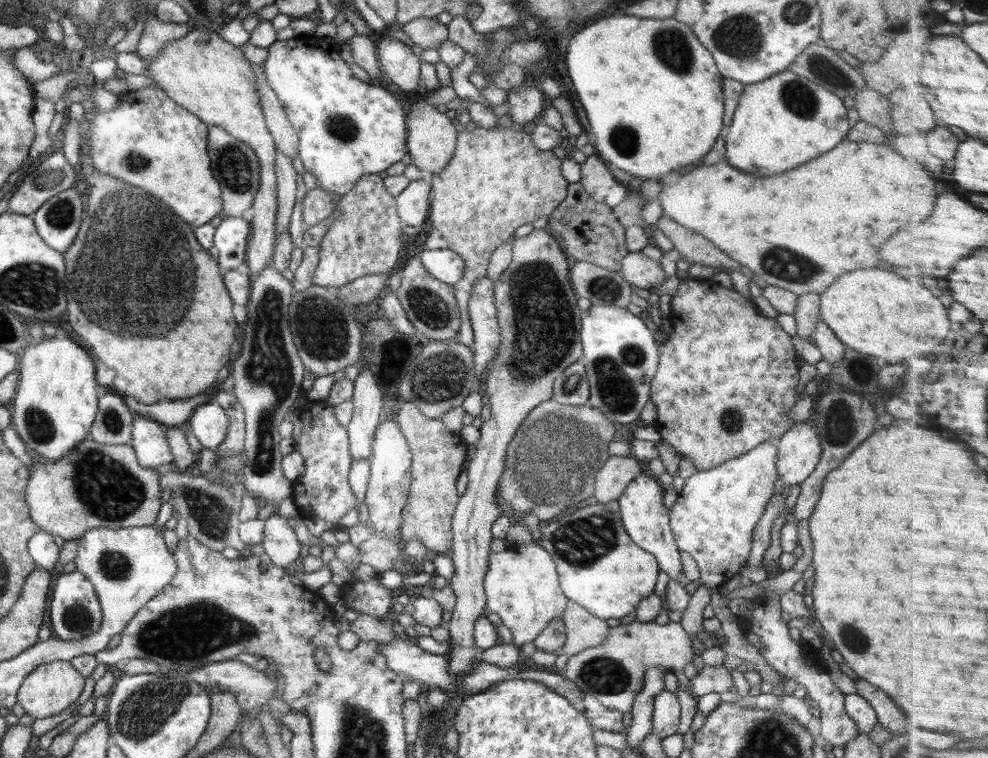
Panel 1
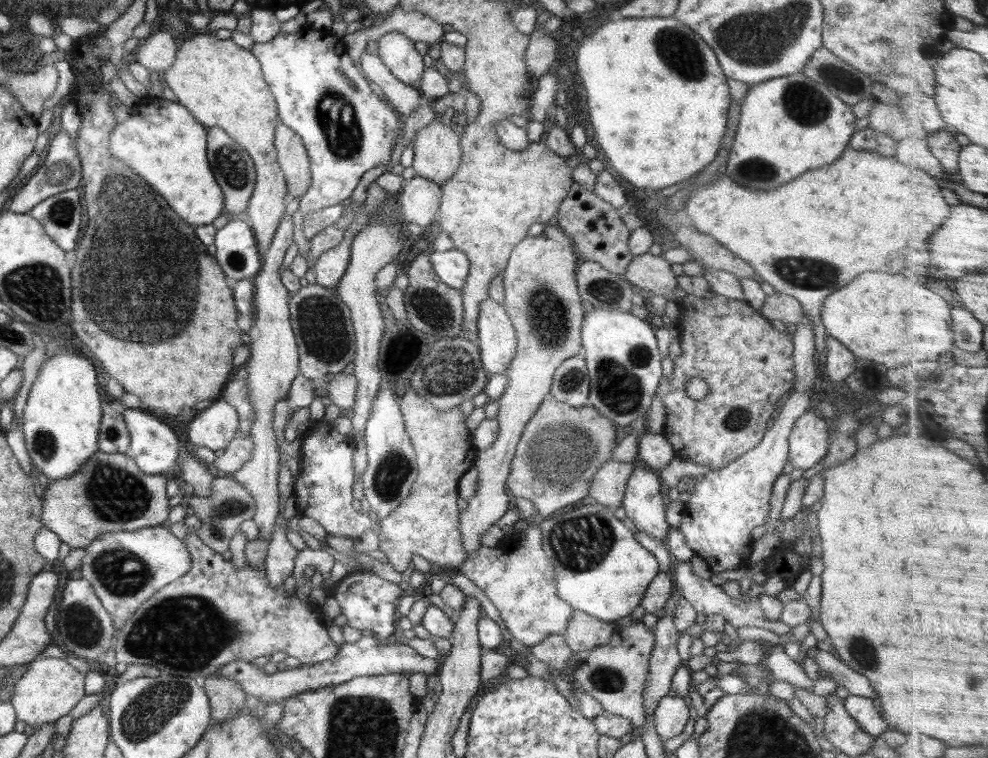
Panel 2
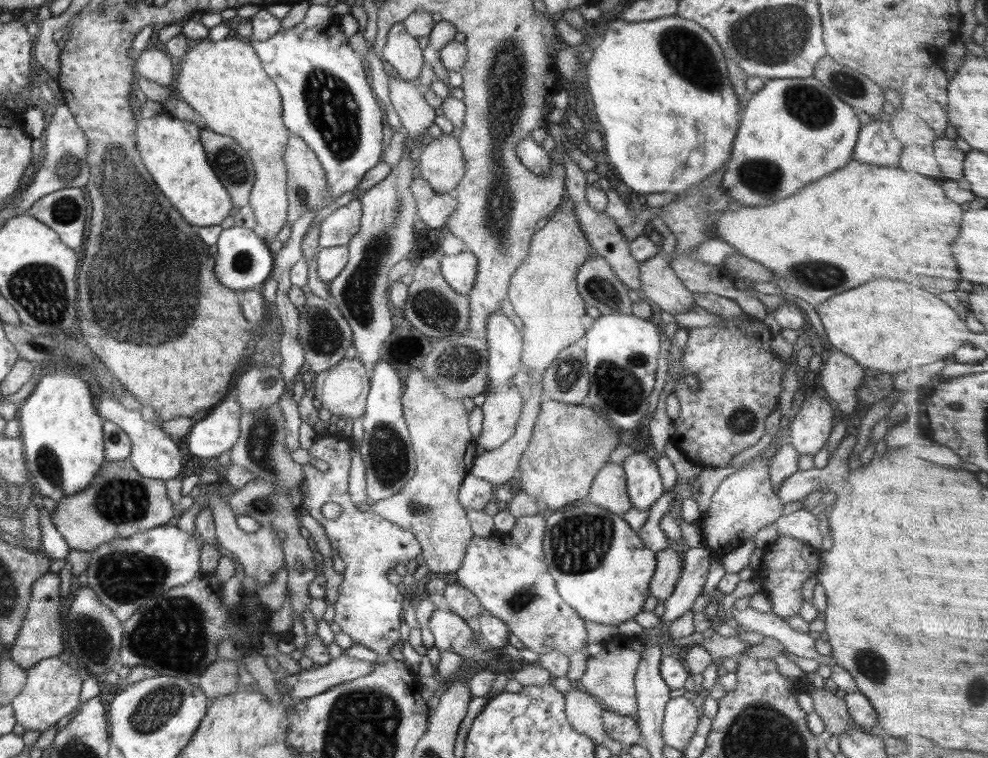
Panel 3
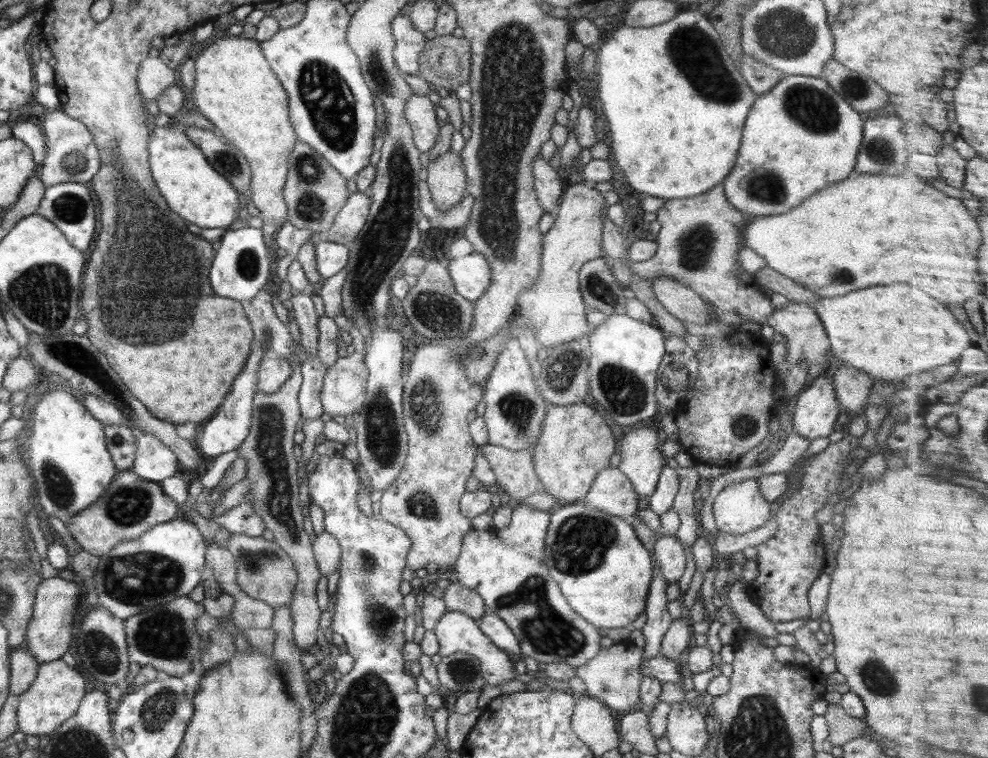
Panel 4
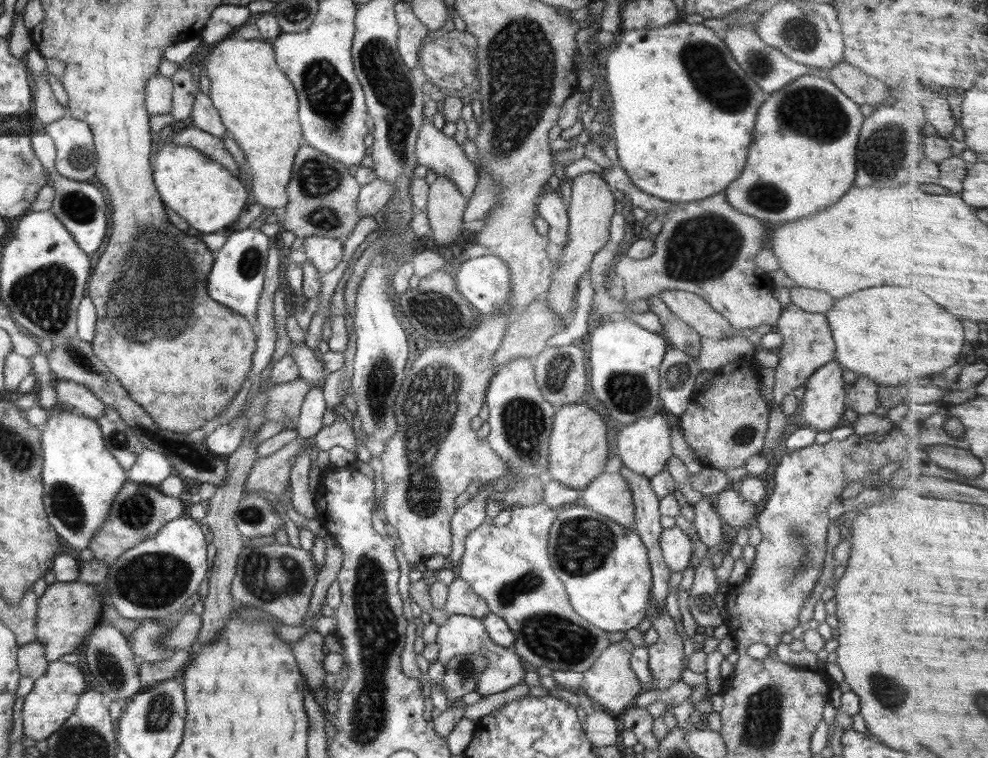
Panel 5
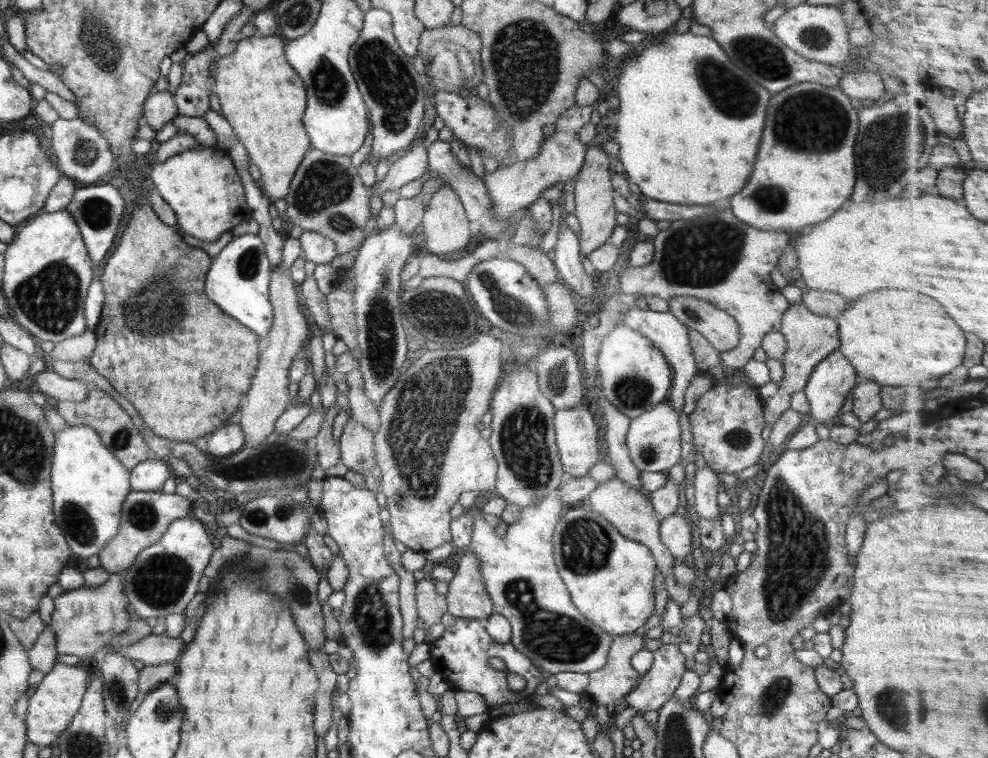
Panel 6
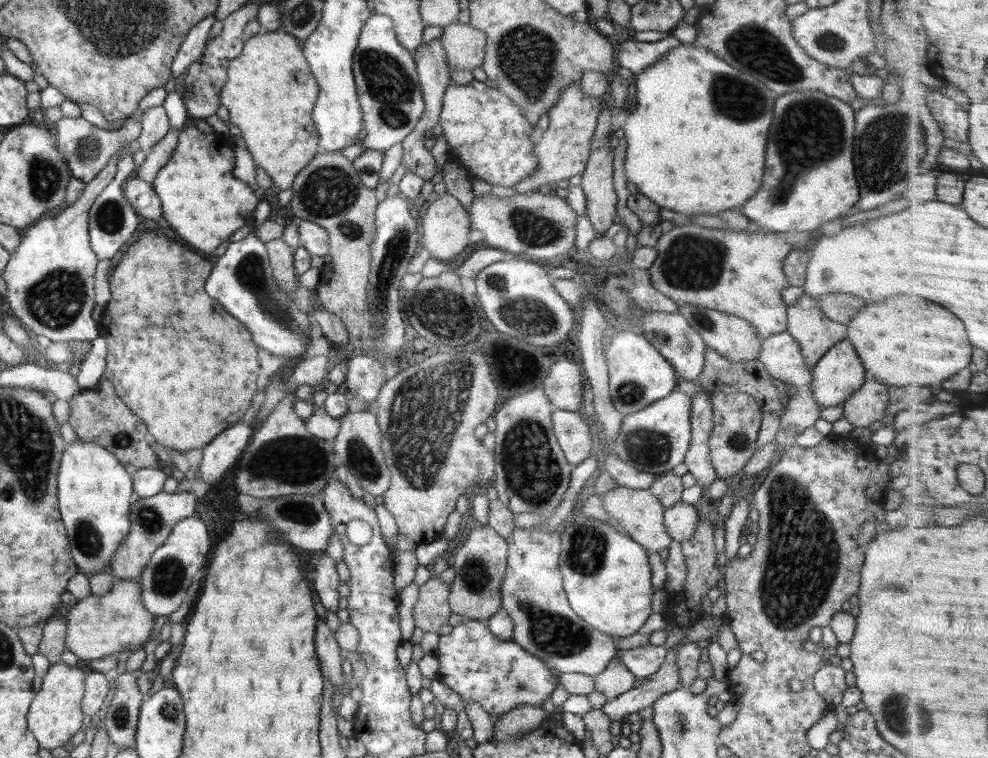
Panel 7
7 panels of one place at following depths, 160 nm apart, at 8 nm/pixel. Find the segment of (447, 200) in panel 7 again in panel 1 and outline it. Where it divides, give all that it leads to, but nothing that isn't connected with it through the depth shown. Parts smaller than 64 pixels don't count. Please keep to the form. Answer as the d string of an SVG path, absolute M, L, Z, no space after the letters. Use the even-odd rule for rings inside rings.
M423 100L414 102L410 108L407 120L407 155L409 162L417 166L426 177L440 172L447 164L455 151L456 127L446 114L438 112L437 108L428 106Z

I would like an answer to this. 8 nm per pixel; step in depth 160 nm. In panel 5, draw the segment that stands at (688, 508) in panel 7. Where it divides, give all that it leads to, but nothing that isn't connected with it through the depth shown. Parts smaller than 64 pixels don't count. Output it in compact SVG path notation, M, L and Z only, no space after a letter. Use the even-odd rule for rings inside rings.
M680 527L663 528L659 543L665 563L672 572L689 568L693 546L690 537Z

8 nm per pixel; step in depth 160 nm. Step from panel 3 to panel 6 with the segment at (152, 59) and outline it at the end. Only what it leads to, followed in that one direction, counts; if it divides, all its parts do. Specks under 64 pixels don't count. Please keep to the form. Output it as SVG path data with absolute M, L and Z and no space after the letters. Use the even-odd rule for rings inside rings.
M153 90L143 106L143 120L154 130L160 130L168 121L178 115L174 97L169 91Z

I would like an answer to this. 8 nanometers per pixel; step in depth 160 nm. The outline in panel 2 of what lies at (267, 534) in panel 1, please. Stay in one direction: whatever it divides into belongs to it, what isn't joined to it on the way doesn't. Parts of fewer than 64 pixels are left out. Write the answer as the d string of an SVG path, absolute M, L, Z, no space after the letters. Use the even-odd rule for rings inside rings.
M276 527L271 532L266 556L265 573L269 585L274 588L292 575L296 548L286 539L286 530Z

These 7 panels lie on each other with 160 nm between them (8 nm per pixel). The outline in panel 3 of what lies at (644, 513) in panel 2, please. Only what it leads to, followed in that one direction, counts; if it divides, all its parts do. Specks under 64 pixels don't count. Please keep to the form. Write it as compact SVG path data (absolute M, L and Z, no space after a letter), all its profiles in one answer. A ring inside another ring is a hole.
M634 451L621 466L631 503L640 510L648 511L663 493L663 482L654 459L644 452Z

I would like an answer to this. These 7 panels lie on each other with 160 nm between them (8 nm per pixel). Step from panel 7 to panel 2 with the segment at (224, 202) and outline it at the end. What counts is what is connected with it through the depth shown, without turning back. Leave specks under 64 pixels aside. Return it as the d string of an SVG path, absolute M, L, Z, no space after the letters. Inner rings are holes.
M146 95L140 98L140 101L132 107L132 113L130 114L130 119L127 119L125 122L118 123L114 127L113 132L110 135L110 152L113 154L113 157L120 159L123 163L126 162L136 174L140 174L150 186L154 186L154 190L158 190L158 194L162 194L162 198L172 206L172 210L184 220L184 222L188 222L188 224L194 224L194 226L204 226L212 225L212 222L220 216L220 212L223 211L224 208L224 194L222 194L222 190L220 190L220 186L218 186L218 182L216 182L216 178L214 178L214 174L212 174L212 170L210 170L210 164L208 164L207 156L207 127L205 127L201 122L198 122L192 117L192 114L187 110L185 106L182 106L178 100L174 102L173 100L168 100L164 97L152 97L150 95Z

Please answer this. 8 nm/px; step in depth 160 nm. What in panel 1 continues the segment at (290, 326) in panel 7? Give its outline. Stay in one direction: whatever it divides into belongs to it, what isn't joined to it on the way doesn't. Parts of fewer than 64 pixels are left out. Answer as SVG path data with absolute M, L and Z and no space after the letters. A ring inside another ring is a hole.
M229 216L215 228L213 245L218 250L217 261L222 270L247 270L247 244L251 225L242 217Z

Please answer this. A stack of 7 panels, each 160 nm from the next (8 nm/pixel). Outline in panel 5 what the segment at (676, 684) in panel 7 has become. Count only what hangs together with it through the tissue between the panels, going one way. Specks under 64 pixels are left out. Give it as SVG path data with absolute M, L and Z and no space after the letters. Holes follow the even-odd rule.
M650 608L647 617L659 637L656 643L646 646L653 676L651 686L646 689L668 688L681 680L682 671L685 669L683 663L685 642L676 632L675 620L665 609L654 613Z

